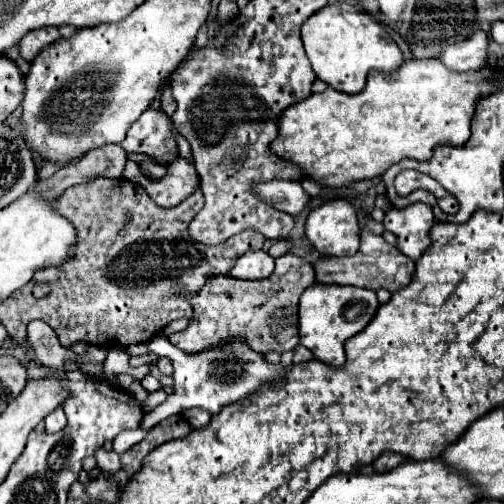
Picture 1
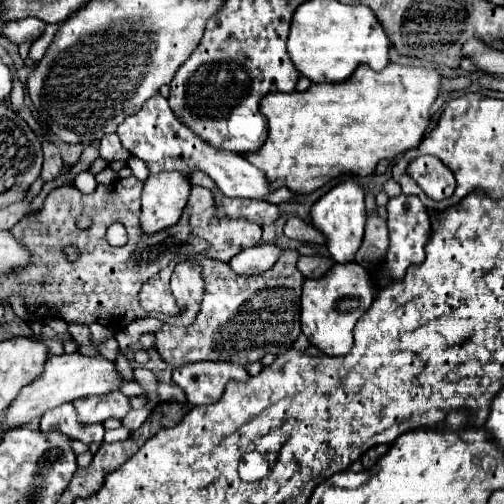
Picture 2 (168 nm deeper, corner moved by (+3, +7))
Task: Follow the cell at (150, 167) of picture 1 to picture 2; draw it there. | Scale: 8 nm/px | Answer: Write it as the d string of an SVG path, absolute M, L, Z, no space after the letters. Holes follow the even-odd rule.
M131 157L131 159L127 161L127 165L129 165L129 169L133 171L133 175L135 175L141 183L145 183L145 179L149 177L149 169L145 167L145 163L143 163L141 159L137 159L137 157Z

